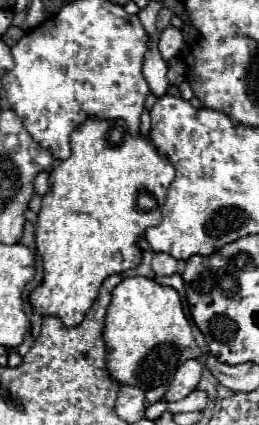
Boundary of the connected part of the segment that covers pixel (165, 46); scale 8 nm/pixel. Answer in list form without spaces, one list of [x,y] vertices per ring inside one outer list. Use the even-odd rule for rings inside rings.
[[[169,25],[163,33],[161,33],[161,39],[159,39],[159,51],[163,55],[165,61],[169,59],[175,59],[181,55],[181,51],[185,49],[185,41],[183,41],[183,35],[177,27]]]

